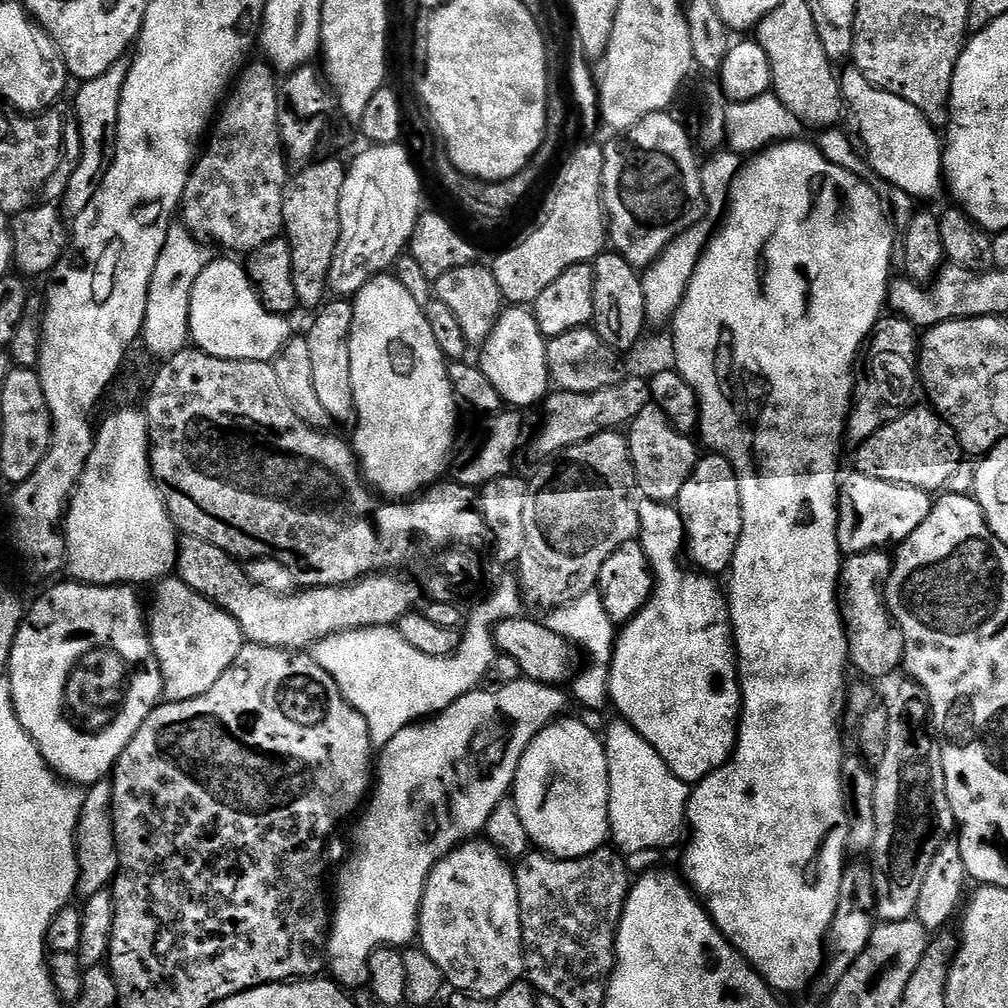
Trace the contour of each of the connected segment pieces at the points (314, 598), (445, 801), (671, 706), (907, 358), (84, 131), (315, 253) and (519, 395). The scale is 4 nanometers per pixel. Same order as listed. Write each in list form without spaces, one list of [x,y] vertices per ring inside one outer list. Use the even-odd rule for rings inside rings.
[[[184,538],[179,541],[174,572],[190,590],[202,594],[232,616],[244,631],[245,641],[270,648],[308,650],[318,641],[339,632],[390,628],[399,625],[407,612],[417,607],[417,585],[396,574],[365,576],[343,588],[310,588],[286,596],[270,594],[254,586],[247,571],[233,557],[205,540]]]
[[[521,678],[515,680],[514,682],[510,682],[510,686],[502,686],[501,688],[493,687],[492,692],[484,692],[485,690],[473,690],[471,692],[467,692],[465,696],[462,698],[458,698],[453,702],[445,712],[437,712],[435,716],[425,719],[423,723],[413,722],[408,725],[407,728],[403,728],[398,734],[394,734],[394,738],[390,738],[390,742],[386,747],[382,749],[378,756],[378,763],[374,768],[374,787],[371,789],[370,795],[366,801],[366,807],[359,813],[358,819],[355,821],[356,829],[352,832],[352,857],[348,860],[348,865],[345,866],[344,869],[340,872],[340,877],[336,880],[336,900],[334,896],[334,907],[330,912],[330,931],[328,934],[328,946],[326,949],[326,964],[330,969],[332,968],[332,973],[330,973],[331,979],[335,981],[335,983],[343,986],[345,989],[353,990],[352,988],[356,988],[359,984],[363,985],[368,978],[368,959],[371,958],[372,953],[376,952],[380,948],[399,948],[403,949],[405,946],[411,945],[413,941],[417,939],[418,929],[420,926],[420,903],[422,902],[422,894],[424,893],[424,887],[426,886],[426,882],[428,881],[428,875],[434,870],[434,866],[439,860],[442,858],[446,858],[453,850],[459,848],[462,844],[467,844],[469,840],[479,837],[481,833],[484,832],[484,827],[486,826],[486,822],[490,818],[490,814],[494,814],[494,810],[496,807],[501,804],[503,800],[511,793],[512,785],[516,783],[516,771],[518,770],[518,766],[520,765],[520,759],[522,758],[522,754],[527,750],[530,746],[530,742],[546,727],[547,724],[553,723],[557,718],[563,717],[565,715],[564,712],[568,708],[568,700],[566,697],[560,693],[561,689],[556,686],[551,686],[548,684],[539,684],[538,682],[534,682],[533,680],[527,678]]]
[[[641,499],[636,509],[640,519],[638,542],[652,567],[656,588],[647,606],[619,629],[612,664],[608,668],[608,699],[620,715],[617,717],[646,738],[654,750],[658,750],[672,775],[689,786],[695,786],[721,768],[736,749],[740,682],[732,618],[728,614],[728,601],[721,585],[719,588],[717,581],[707,574],[684,569],[684,523],[675,507]]]
[[[885,315],[872,327],[871,337],[862,352],[862,363],[859,365],[858,375],[852,385],[852,405],[848,408],[846,421],[847,443],[859,446],[862,442],[866,442],[866,438],[870,438],[870,434],[878,434],[878,430],[882,430],[882,426],[894,422],[913,407],[917,403],[916,395],[919,397],[921,392],[922,385],[918,367],[918,329],[915,324],[911,324],[903,316]]]
[[[127,59],[114,62],[106,74],[98,74],[98,78],[85,80],[76,92],[74,111],[80,127],[80,161],[70,174],[70,182],[64,191],[62,212],[65,217],[75,218],[90,206],[90,198],[98,194],[98,186],[102,186],[104,169],[112,165],[116,156],[116,127],[118,126],[118,106],[122,102],[122,86],[126,86],[129,61]]]
[[[325,158],[308,168],[299,169],[284,189],[283,235],[294,258],[294,294],[298,294],[298,305],[301,309],[319,309],[329,295],[328,275],[330,262],[334,262],[334,250],[338,246],[340,199],[346,171],[345,161],[336,159],[340,158]]]
[[[508,306],[500,313],[490,338],[479,349],[478,367],[498,390],[501,401],[509,409],[525,410],[531,404],[539,405],[549,395],[550,381],[546,366],[546,343],[532,344],[534,317],[527,307]]]

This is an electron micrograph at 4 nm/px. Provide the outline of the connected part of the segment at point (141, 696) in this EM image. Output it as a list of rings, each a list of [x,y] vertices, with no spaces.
[[[67,583],[54,585],[49,592],[42,593],[33,602],[32,608],[30,604],[24,619],[20,622],[18,634],[14,638],[14,646],[6,669],[6,679],[12,687],[12,709],[16,712],[20,727],[26,730],[26,734],[30,734],[30,738],[38,746],[49,768],[60,777],[61,781],[71,782],[76,786],[91,786],[105,779],[116,767],[118,758],[122,758],[122,750],[130,746],[130,738],[134,738],[134,734],[142,730],[142,722],[146,722],[146,718],[150,718],[150,714],[161,703],[164,687],[160,667],[154,658],[152,643],[148,637],[146,608],[145,605],[140,605],[140,600],[136,597],[137,589],[114,584]]]

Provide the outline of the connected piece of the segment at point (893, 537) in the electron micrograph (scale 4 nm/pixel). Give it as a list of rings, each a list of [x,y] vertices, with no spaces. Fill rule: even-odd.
[[[855,470],[845,471],[839,477],[840,500],[836,504],[838,510],[838,546],[845,557],[857,556],[863,552],[874,552],[887,549],[892,545],[900,545],[930,514],[934,503],[934,496],[931,492],[923,492],[920,488],[914,486],[902,486],[894,482],[882,482],[882,478],[870,478],[870,474],[862,474]]]

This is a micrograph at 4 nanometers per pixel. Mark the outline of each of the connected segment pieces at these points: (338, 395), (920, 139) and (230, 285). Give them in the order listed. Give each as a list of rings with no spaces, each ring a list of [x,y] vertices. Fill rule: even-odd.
[[[332,298],[315,313],[316,321],[306,329],[314,369],[314,386],[326,414],[334,422],[351,421],[356,414],[354,386],[350,386],[350,330],[354,322],[352,300]]]
[[[854,66],[841,71],[839,78],[847,111],[850,116],[852,112],[860,131],[859,143],[867,167],[873,168],[883,183],[902,190],[913,201],[938,199],[940,191],[943,193],[946,188],[941,133],[932,127],[918,106],[910,106],[906,98],[898,98],[898,94],[874,87]]]
[[[213,259],[206,270],[198,274],[198,282],[194,282],[194,290],[188,299],[191,343],[214,358],[271,362],[288,345],[289,321],[266,310],[250,282],[245,265],[236,261],[239,259],[224,259],[228,260]]]

